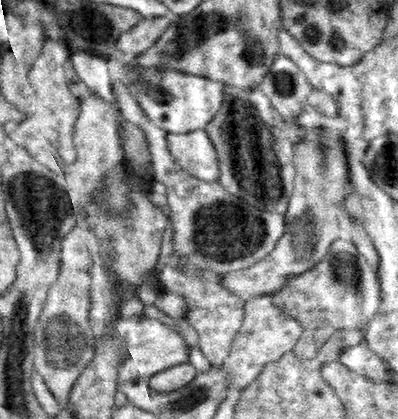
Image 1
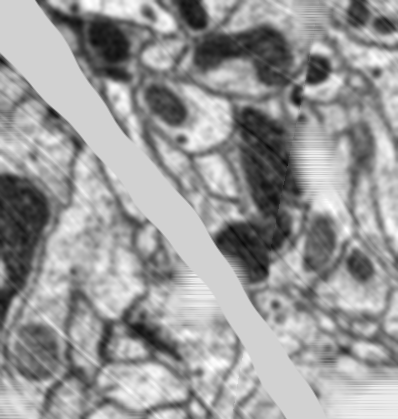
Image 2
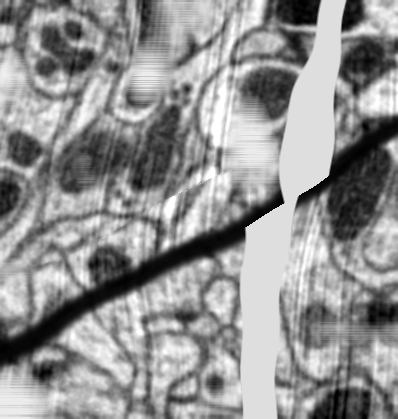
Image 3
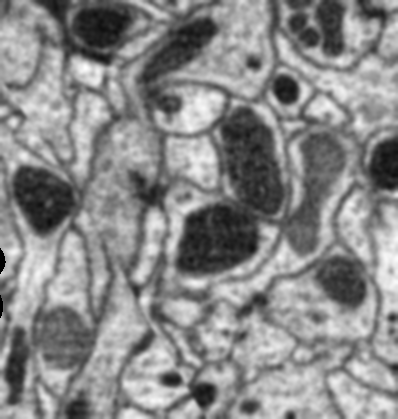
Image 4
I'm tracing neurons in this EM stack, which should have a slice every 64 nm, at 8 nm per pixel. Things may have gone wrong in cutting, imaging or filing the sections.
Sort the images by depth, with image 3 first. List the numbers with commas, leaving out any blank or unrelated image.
3, 2, 1, 4

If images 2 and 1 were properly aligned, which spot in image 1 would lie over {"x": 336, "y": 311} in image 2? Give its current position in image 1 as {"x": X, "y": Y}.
{"x": 320, "y": 311}

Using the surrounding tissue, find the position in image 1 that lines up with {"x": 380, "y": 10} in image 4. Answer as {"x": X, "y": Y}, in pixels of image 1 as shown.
{"x": 381, "y": 7}

